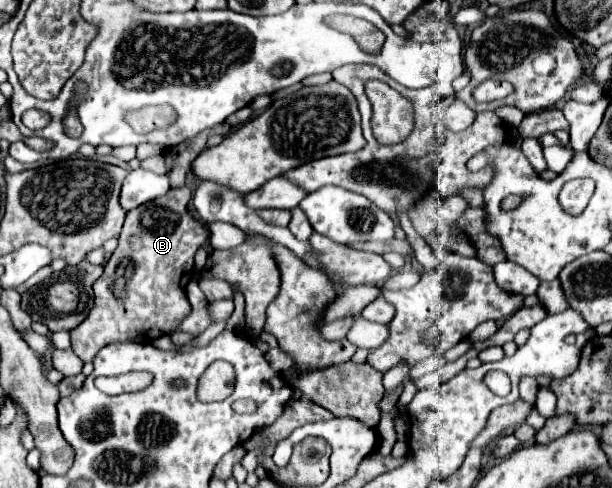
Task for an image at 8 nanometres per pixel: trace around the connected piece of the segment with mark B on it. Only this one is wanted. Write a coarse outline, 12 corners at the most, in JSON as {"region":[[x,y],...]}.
{"region":[[188,187],[126,215],[70,331],[84,363],[172,335],[208,231]]}

